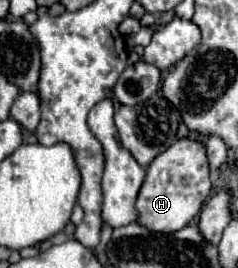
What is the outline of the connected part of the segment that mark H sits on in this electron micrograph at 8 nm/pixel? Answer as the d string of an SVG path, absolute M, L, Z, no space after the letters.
M179 138L173 146L169 146L165 152L161 152L147 168L145 182L137 194L137 222L153 232L175 232L189 224L189 220L195 218L195 214L201 210L203 200L211 192L211 180L209 180L209 166L207 166L207 154L205 146L189 140Z

